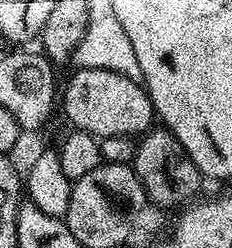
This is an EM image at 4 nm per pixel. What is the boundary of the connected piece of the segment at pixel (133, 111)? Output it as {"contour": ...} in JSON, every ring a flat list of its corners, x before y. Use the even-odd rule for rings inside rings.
{"contour":[[101,68,76,69,74,73,64,92,62,89,61,110,63,106,63,114,75,130,83,130,97,139,109,136,134,139,152,129,157,115,151,97,140,83,125,80,125,76,117,72]]}

